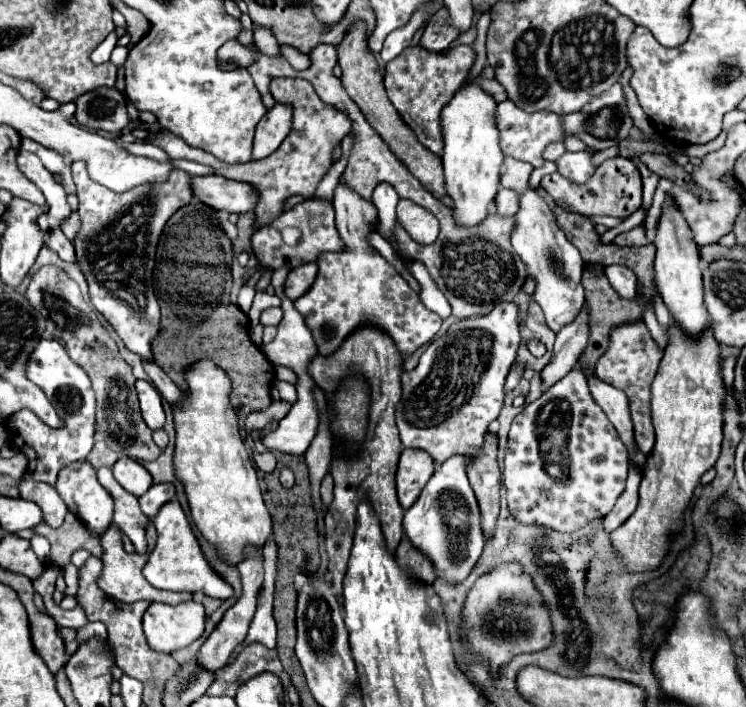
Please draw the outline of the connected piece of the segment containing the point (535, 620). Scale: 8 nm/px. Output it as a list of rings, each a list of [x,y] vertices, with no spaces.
[[[518,563],[500,565],[474,583],[464,607],[464,639],[470,643],[474,653],[490,659],[492,673],[514,655],[540,651],[550,645],[552,627],[548,611],[544,609],[540,593],[532,587],[530,577]]]

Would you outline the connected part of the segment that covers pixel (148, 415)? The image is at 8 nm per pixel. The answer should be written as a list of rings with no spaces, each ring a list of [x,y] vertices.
[[[136,381],[136,391],[140,399],[140,409],[146,425],[156,431],[164,427],[164,409],[162,409],[162,399],[156,387],[150,381]]]

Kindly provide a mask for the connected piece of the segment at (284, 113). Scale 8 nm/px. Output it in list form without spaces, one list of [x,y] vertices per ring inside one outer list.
[[[274,103],[272,109],[260,119],[254,137],[254,153],[252,159],[264,159],[284,141],[284,137],[292,129],[292,105]]]

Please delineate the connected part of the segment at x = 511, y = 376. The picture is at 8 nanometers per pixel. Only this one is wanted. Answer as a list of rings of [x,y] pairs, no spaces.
[[[514,363],[514,367],[510,369],[510,373],[508,373],[508,377],[506,377],[506,387],[508,387],[508,389],[514,389],[514,387],[520,383],[524,371],[526,371],[526,367],[524,367],[522,363]]]

